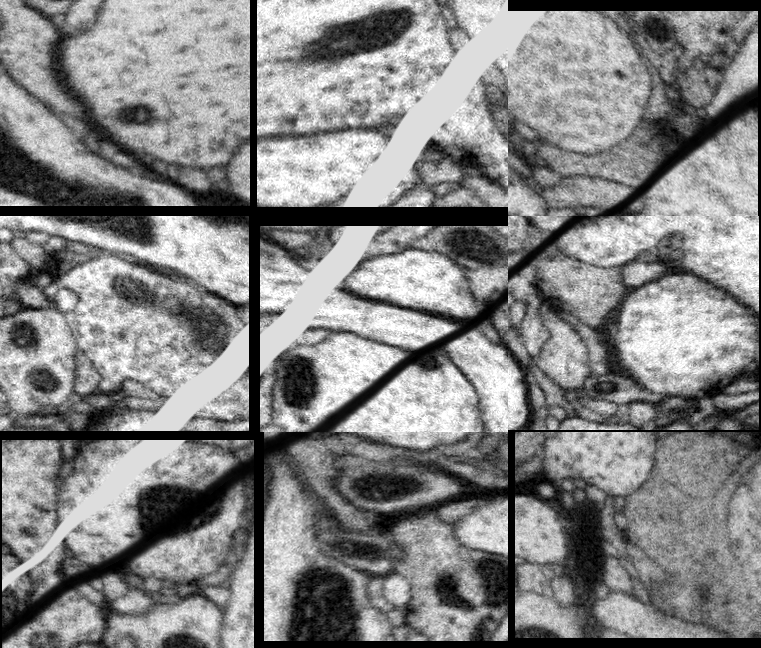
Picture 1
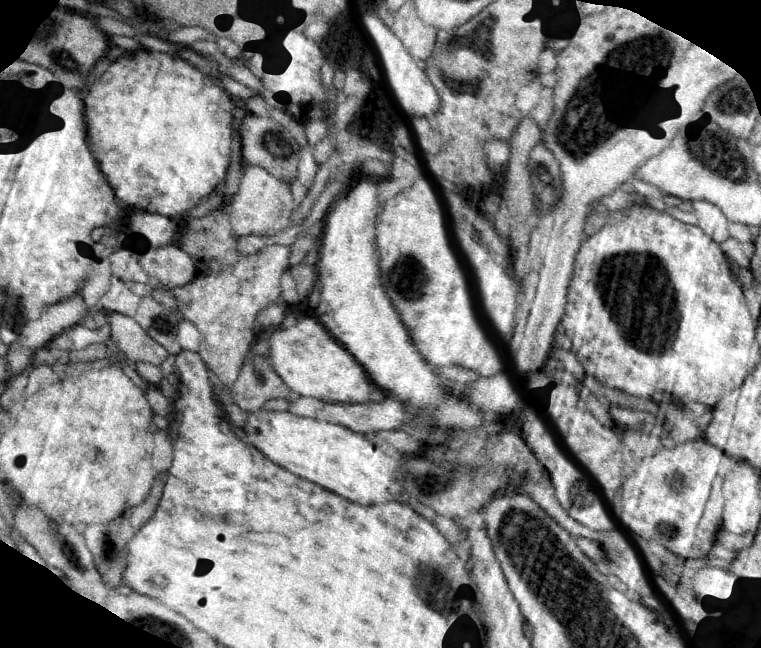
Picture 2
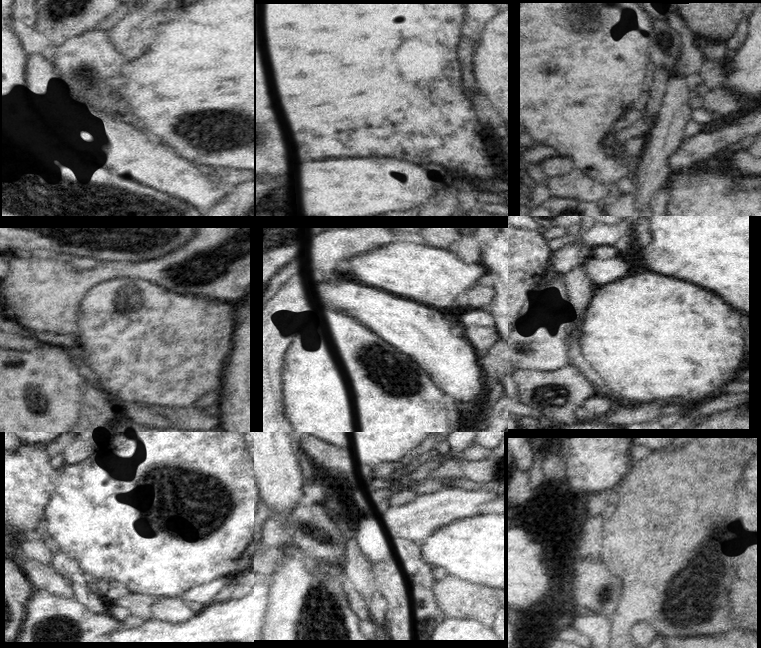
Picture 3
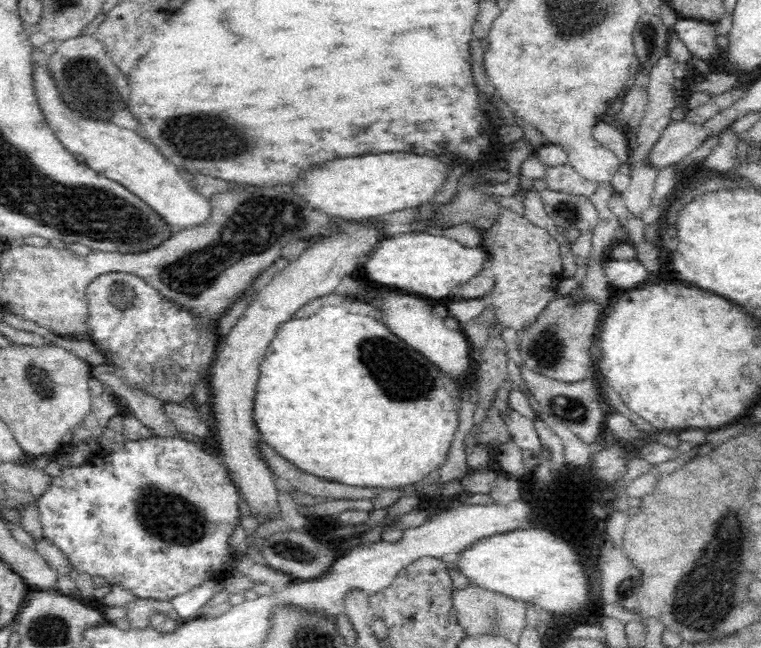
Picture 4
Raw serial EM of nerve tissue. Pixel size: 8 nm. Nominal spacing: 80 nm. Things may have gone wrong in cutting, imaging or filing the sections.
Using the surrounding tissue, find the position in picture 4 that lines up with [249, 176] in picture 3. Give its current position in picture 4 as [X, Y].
[224, 187]

